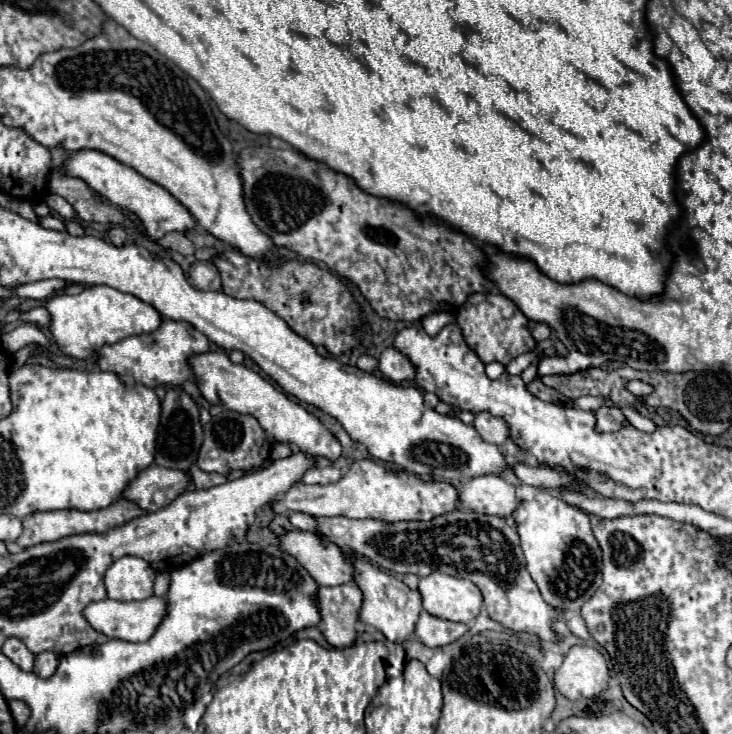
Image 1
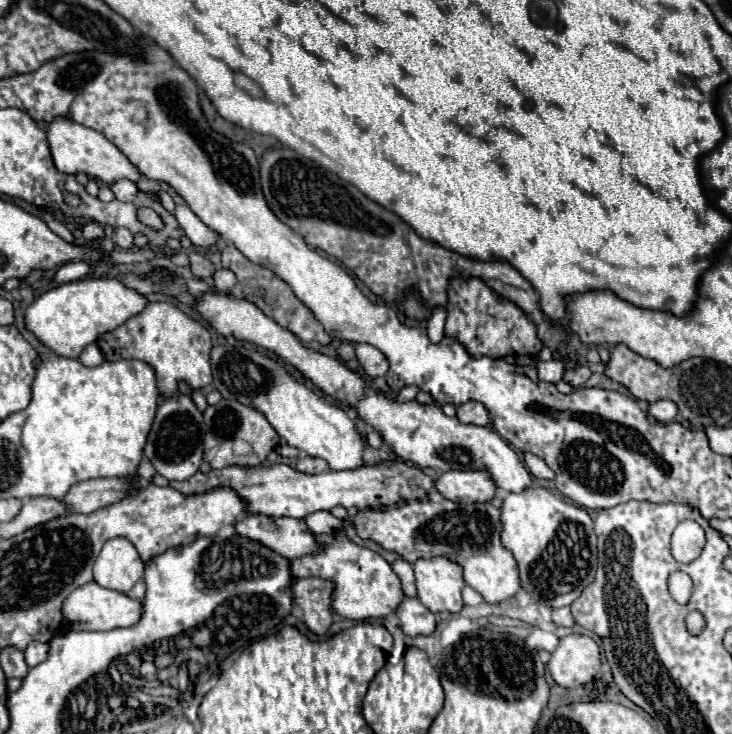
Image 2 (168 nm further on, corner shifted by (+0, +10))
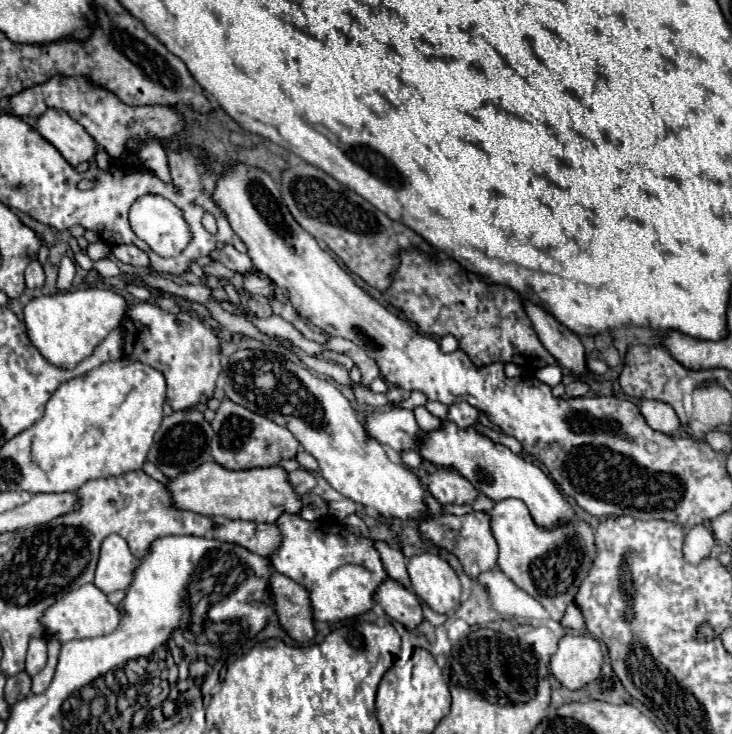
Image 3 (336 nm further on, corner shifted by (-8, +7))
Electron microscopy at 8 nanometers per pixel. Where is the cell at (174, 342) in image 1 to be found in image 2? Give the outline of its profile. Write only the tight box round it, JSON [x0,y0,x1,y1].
[98,300,212,398]

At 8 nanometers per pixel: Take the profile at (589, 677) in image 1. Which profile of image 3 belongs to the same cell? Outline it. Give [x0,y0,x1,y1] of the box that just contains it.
[550,635,602,689]

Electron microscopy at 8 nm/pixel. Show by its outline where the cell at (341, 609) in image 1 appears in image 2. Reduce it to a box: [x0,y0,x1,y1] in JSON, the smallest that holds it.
[292,578,334,636]

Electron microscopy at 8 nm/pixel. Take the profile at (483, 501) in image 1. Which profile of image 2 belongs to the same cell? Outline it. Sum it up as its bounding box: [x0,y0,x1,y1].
[434,470,496,504]

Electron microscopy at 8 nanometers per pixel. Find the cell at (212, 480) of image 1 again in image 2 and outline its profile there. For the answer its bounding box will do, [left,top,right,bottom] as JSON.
[170,462,434,518]

